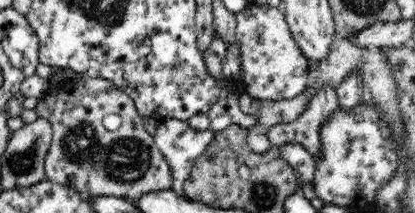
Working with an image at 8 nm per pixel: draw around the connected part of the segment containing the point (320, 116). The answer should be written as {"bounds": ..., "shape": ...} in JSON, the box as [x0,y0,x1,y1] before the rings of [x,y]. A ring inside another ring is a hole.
{"bounds":[268,85,339,159],"shape":[[[325,85],[311,98],[304,112],[289,123],[275,124],[268,132],[272,146],[299,143],[304,149],[321,159],[321,125],[339,108],[336,88]]]}

